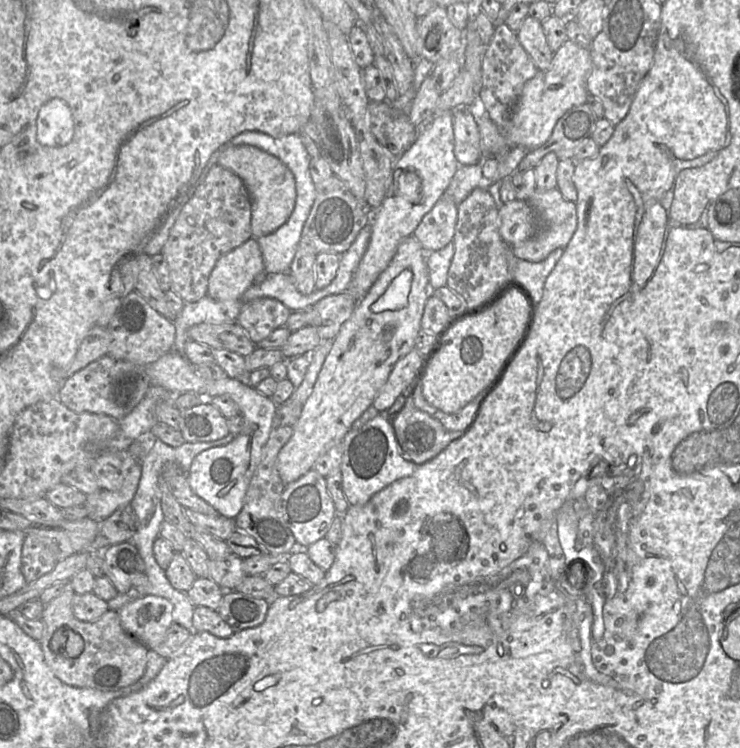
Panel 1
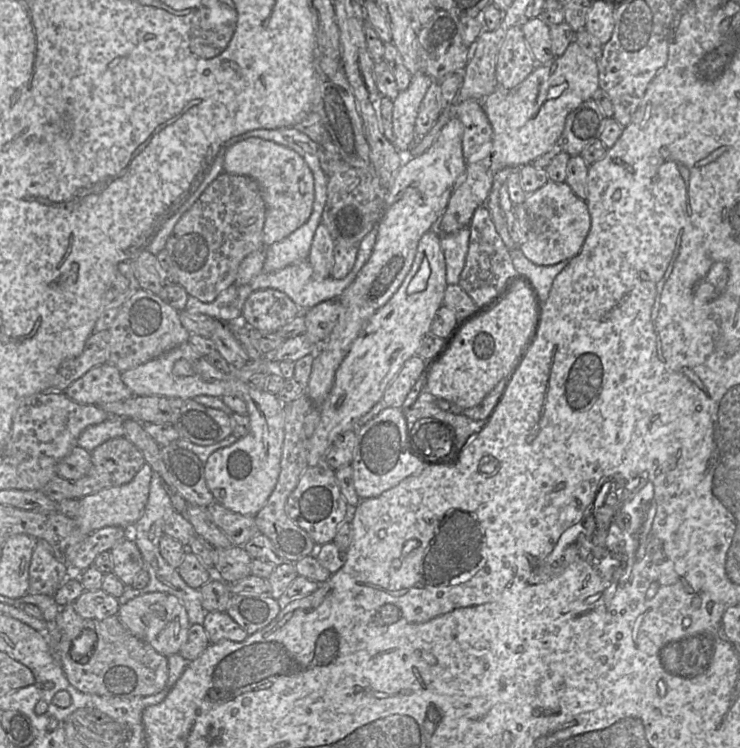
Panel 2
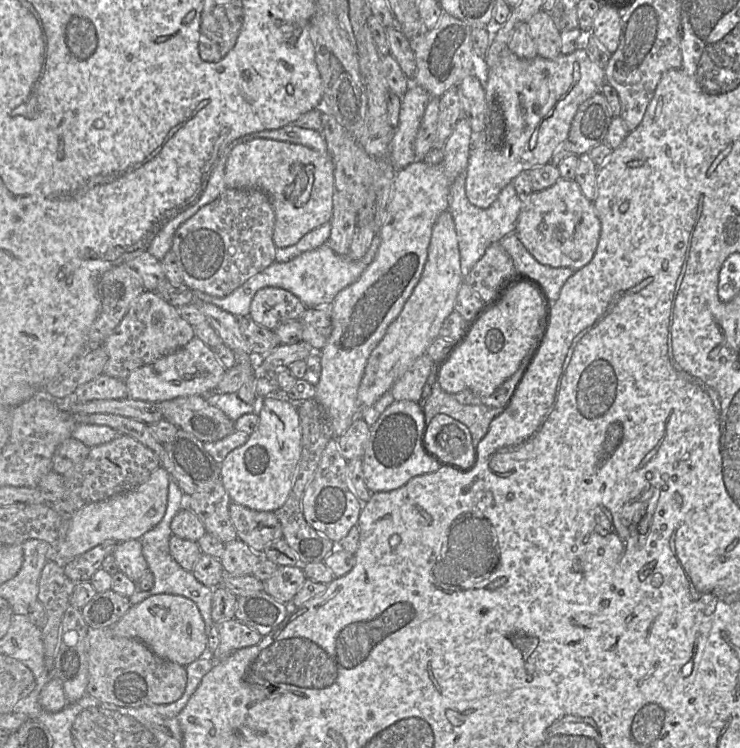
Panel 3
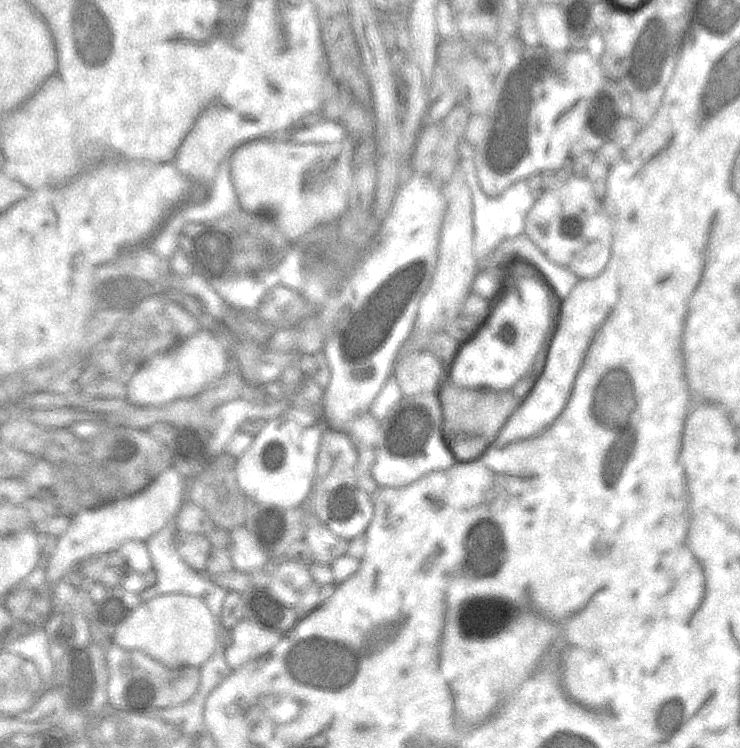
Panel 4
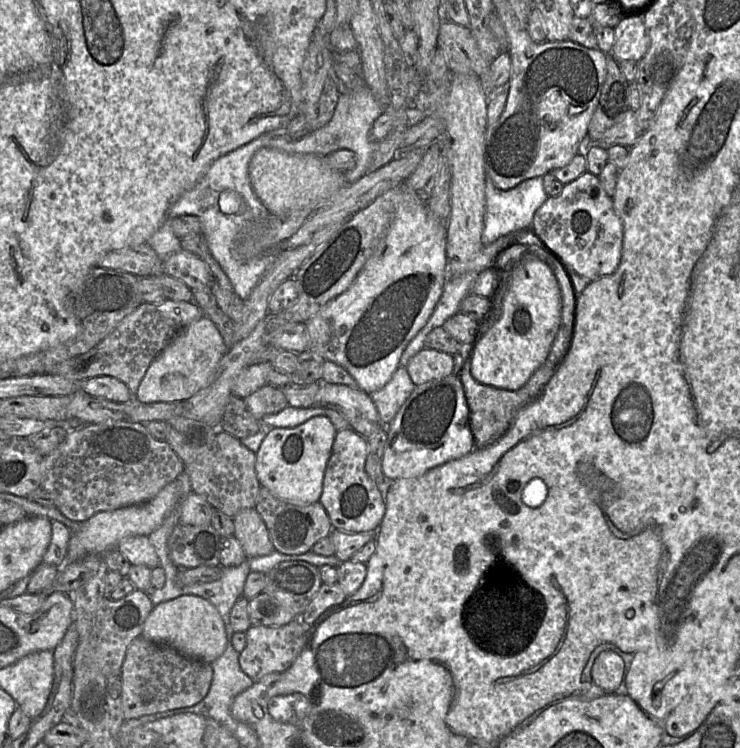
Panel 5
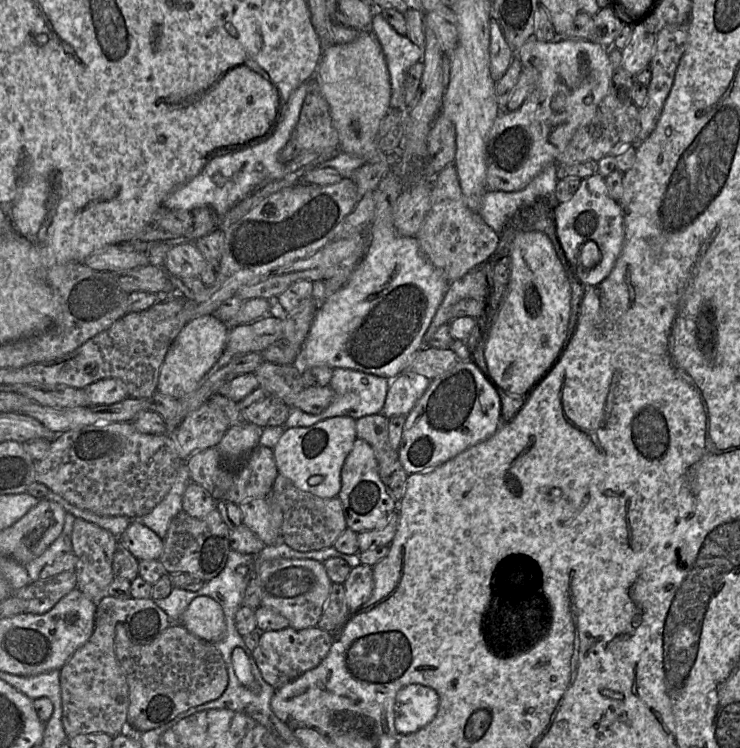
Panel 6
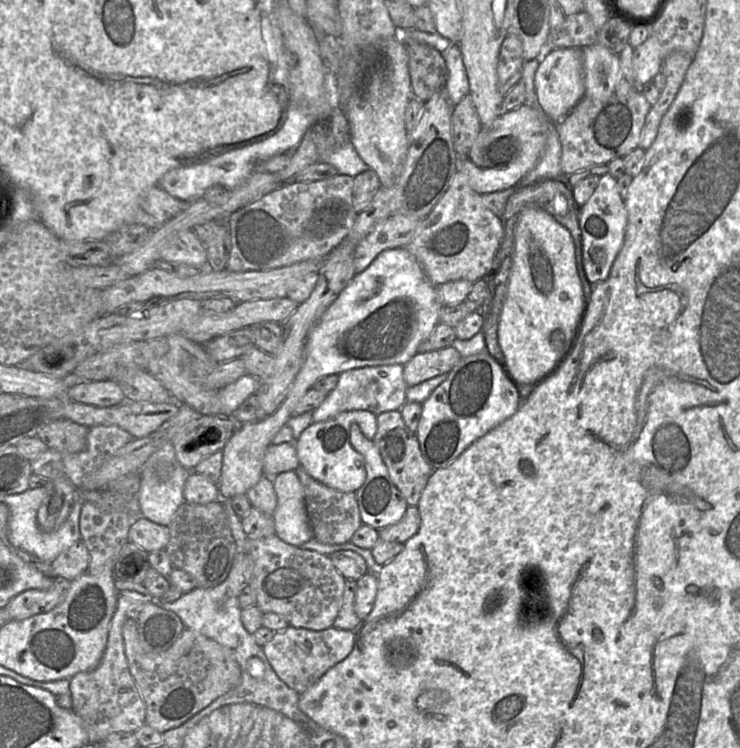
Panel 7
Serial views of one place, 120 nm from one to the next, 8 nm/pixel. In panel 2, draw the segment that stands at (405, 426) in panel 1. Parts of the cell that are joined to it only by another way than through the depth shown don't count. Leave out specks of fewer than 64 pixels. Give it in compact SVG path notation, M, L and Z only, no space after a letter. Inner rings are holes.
M425 385L413 405L404 411L411 450L428 464L430 461L454 461L464 445L486 423L484 420L472 420L462 414L444 411L438 407L436 400Z

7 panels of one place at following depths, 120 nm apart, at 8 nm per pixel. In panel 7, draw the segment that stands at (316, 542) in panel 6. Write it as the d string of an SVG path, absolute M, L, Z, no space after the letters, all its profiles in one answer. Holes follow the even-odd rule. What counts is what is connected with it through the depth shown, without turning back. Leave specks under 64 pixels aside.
M299 467L295 470L302 484L306 510L313 530L313 539L318 542L335 545L351 540L353 534L361 527L362 521L354 492L341 492L315 480Z

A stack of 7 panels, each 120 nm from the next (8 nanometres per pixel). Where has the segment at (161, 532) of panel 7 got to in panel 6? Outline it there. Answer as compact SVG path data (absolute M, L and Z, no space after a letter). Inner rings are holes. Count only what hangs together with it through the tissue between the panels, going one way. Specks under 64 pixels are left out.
M133 520L119 542L140 560L158 560L163 552L164 540L139 520Z

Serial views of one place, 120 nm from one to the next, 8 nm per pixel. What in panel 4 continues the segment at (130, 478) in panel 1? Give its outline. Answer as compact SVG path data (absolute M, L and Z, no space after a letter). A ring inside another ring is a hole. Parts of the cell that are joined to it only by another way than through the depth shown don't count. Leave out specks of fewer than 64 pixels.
M170 467L140 493L73 516L69 527L59 537L57 546L47 564L47 588L50 590L57 582L66 579L69 570L78 561L92 555L117 550L128 540L145 541L161 530L183 504L186 483L189 482L186 482L176 469Z

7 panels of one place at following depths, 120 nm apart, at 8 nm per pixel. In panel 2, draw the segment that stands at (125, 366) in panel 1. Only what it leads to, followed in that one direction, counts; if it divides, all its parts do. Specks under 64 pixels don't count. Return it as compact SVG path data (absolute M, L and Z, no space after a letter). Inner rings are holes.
M104 363L93 367L74 381L64 394L78 404L102 406L130 398L131 391L123 383L122 372Z

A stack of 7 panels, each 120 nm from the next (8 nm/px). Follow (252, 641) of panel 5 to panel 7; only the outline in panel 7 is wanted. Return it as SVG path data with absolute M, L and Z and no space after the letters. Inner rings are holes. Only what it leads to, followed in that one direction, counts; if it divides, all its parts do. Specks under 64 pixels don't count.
M289 625L286 629L277 631L262 649L278 677L301 694L352 652L357 637L357 631L334 627L314 631Z

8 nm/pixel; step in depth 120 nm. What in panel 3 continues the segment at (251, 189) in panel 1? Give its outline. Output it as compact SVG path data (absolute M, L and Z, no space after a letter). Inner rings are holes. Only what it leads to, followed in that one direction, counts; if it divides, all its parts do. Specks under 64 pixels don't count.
M255 138L240 143L228 152L224 172L228 188L258 188L269 198L275 214L273 242L277 248L296 244L305 234L330 223L333 212L334 163L327 153L272 139Z

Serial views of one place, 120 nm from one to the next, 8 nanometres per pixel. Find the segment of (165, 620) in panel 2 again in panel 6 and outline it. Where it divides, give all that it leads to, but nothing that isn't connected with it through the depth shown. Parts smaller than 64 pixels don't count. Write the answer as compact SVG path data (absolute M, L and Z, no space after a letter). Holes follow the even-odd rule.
M200 596L193 599L181 615L179 621L173 623L179 623L183 625L190 633L192 633L196 637L211 643L216 643L217 641L219 641L223 637L223 633L226 630L225 616L221 605L208 596Z

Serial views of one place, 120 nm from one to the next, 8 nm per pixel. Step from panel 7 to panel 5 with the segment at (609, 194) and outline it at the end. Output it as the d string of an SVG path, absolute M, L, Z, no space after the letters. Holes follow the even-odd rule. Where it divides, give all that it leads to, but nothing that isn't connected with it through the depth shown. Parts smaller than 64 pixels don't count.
M586 170L577 179L565 184L558 196L548 198L536 211L531 224L531 231L540 239L543 246L550 250L549 255L557 266L568 276L569 273L576 273L589 282L609 276L617 269L623 244L622 221L598 176Z

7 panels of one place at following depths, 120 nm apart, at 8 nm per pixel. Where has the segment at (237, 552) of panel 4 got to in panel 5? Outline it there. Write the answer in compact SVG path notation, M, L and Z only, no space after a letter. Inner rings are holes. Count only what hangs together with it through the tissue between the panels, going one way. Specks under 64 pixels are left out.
M255 508L245 509L233 519L233 536L241 544L247 559L270 555L274 552L267 527Z

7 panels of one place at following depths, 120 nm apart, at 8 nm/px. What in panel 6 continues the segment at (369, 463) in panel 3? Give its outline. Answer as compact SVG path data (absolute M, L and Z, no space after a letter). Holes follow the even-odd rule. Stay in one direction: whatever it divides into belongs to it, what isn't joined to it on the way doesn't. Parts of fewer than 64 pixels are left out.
M472 359L461 360L445 373L431 380L425 393L406 415L401 444L397 449L399 461L409 475L431 470L493 436L501 426L499 389Z

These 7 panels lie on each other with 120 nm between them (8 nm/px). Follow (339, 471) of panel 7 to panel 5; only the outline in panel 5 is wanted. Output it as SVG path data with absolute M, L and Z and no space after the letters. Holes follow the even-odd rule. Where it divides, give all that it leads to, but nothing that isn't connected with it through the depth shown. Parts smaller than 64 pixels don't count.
M314 416L291 428L270 429L256 452L255 469L261 487L268 488L276 497L294 505L307 506L319 502L326 466L331 456L337 431L334 424L326 416Z

